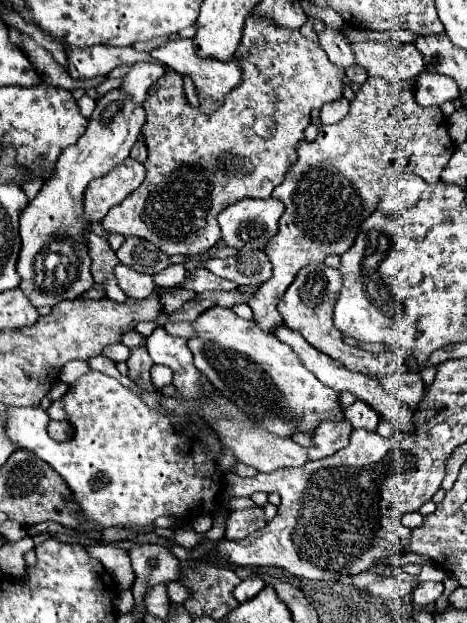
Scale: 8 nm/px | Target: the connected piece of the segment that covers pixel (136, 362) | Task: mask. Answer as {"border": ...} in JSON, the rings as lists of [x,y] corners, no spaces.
{"border":[[[139,346],[131,352],[131,358],[127,360],[129,366],[129,378],[143,390],[143,392],[155,392],[155,386],[151,382],[149,370],[153,366],[153,360],[147,352],[147,346]]]}

